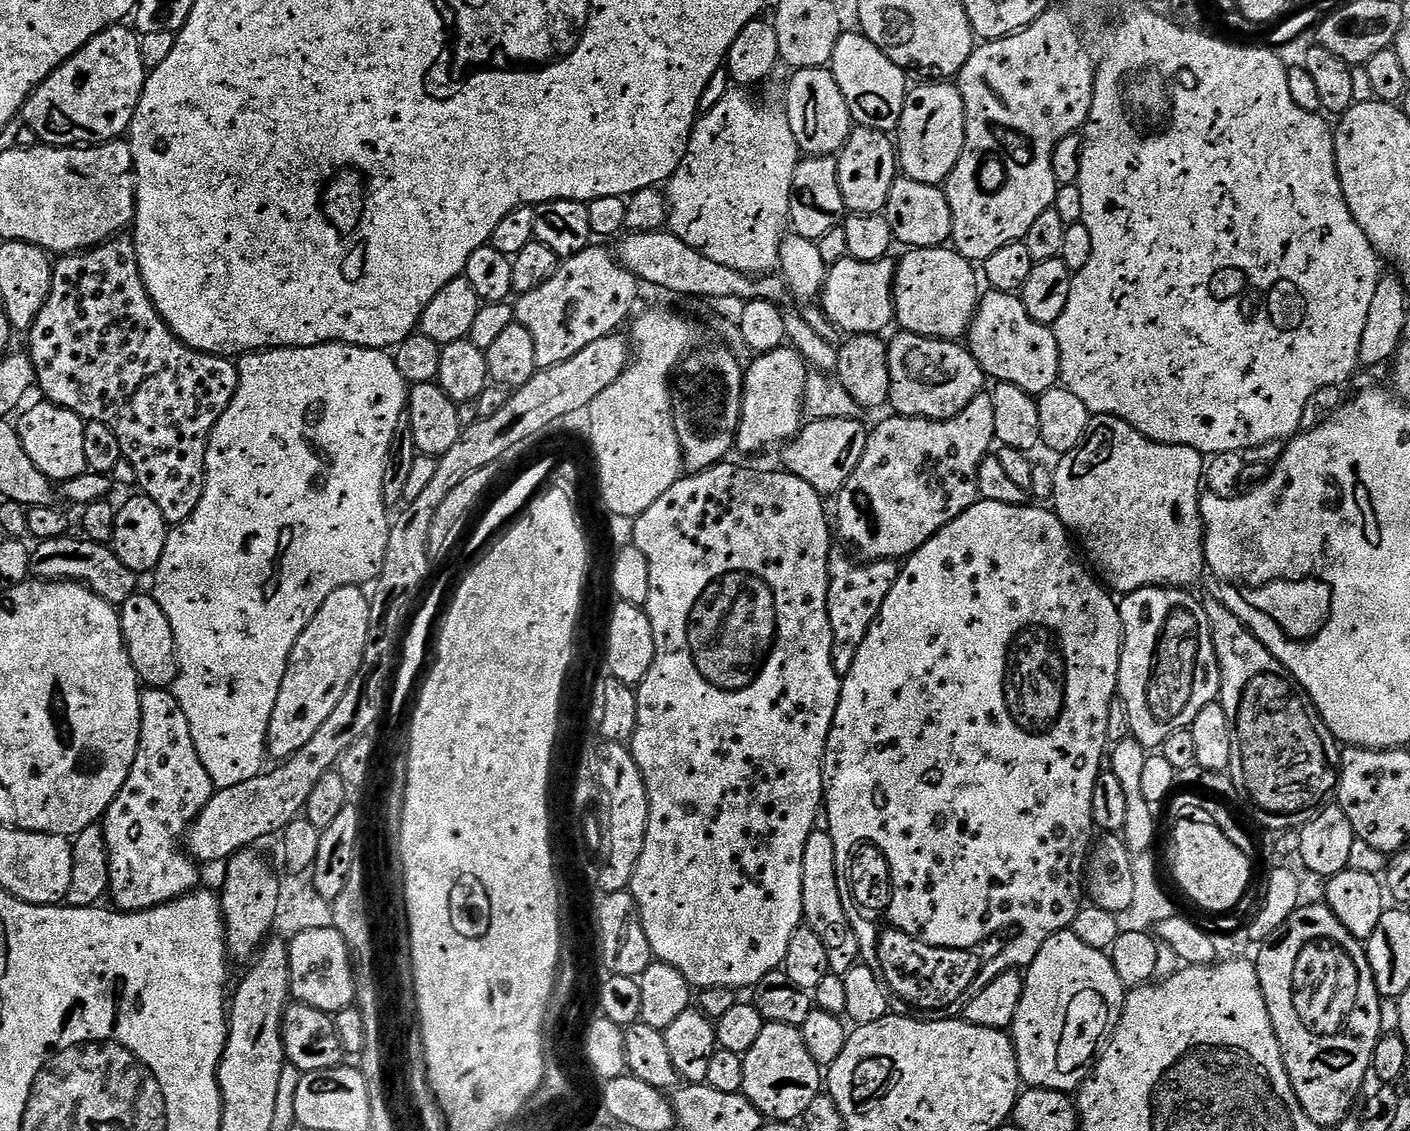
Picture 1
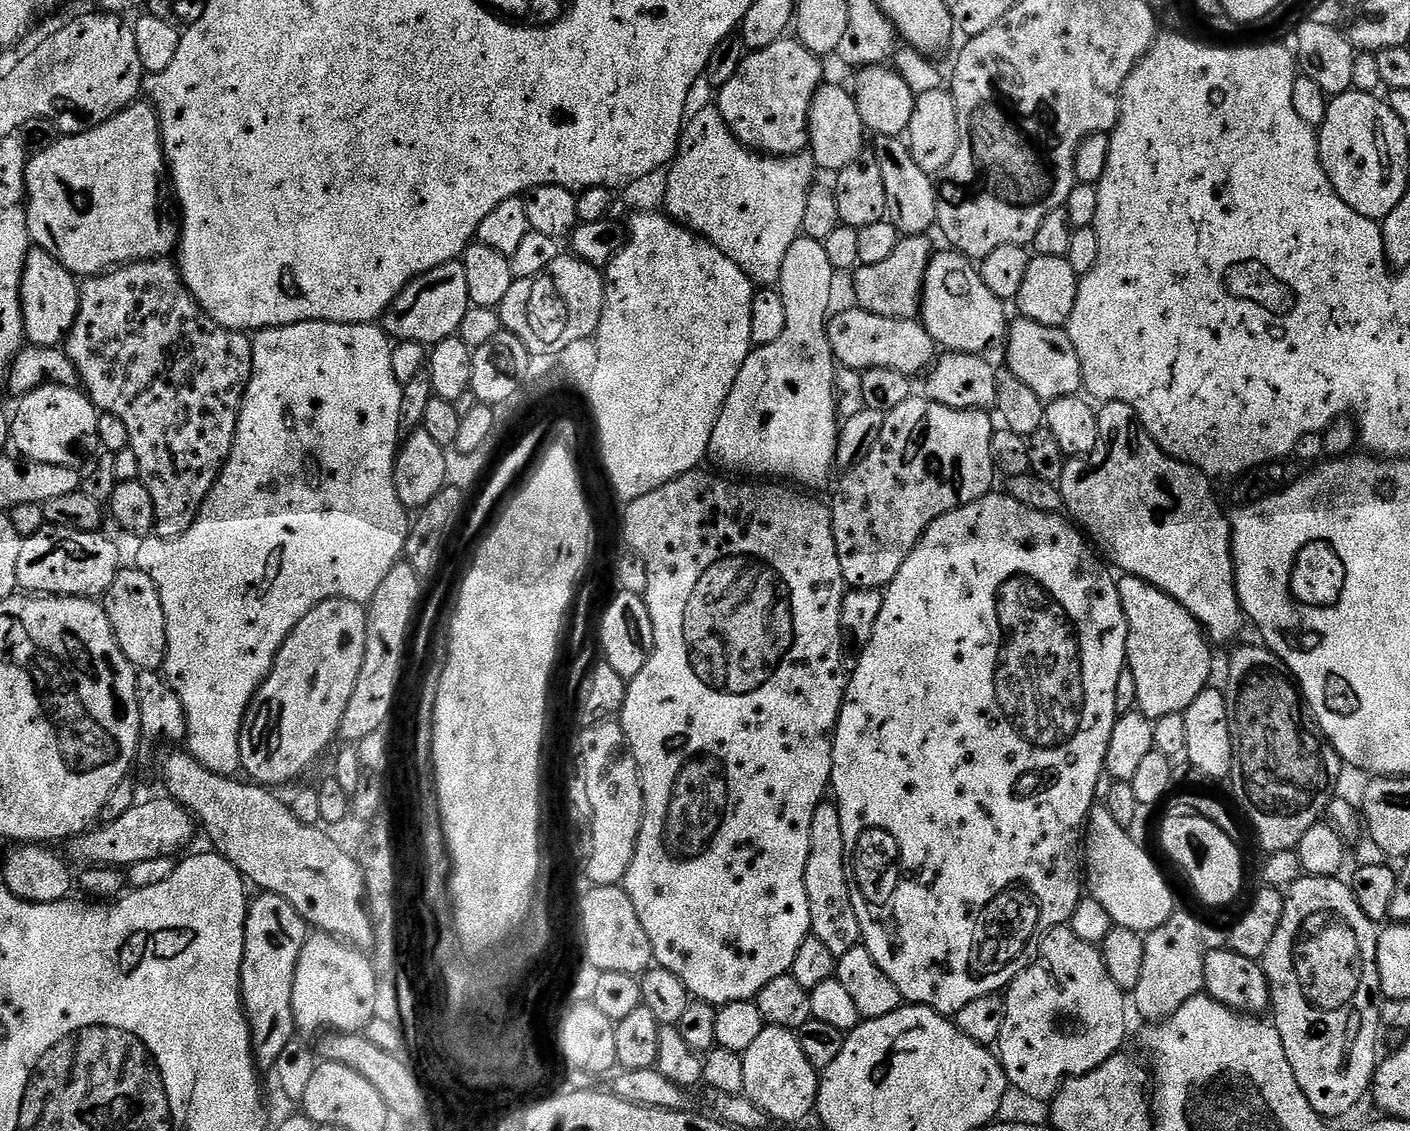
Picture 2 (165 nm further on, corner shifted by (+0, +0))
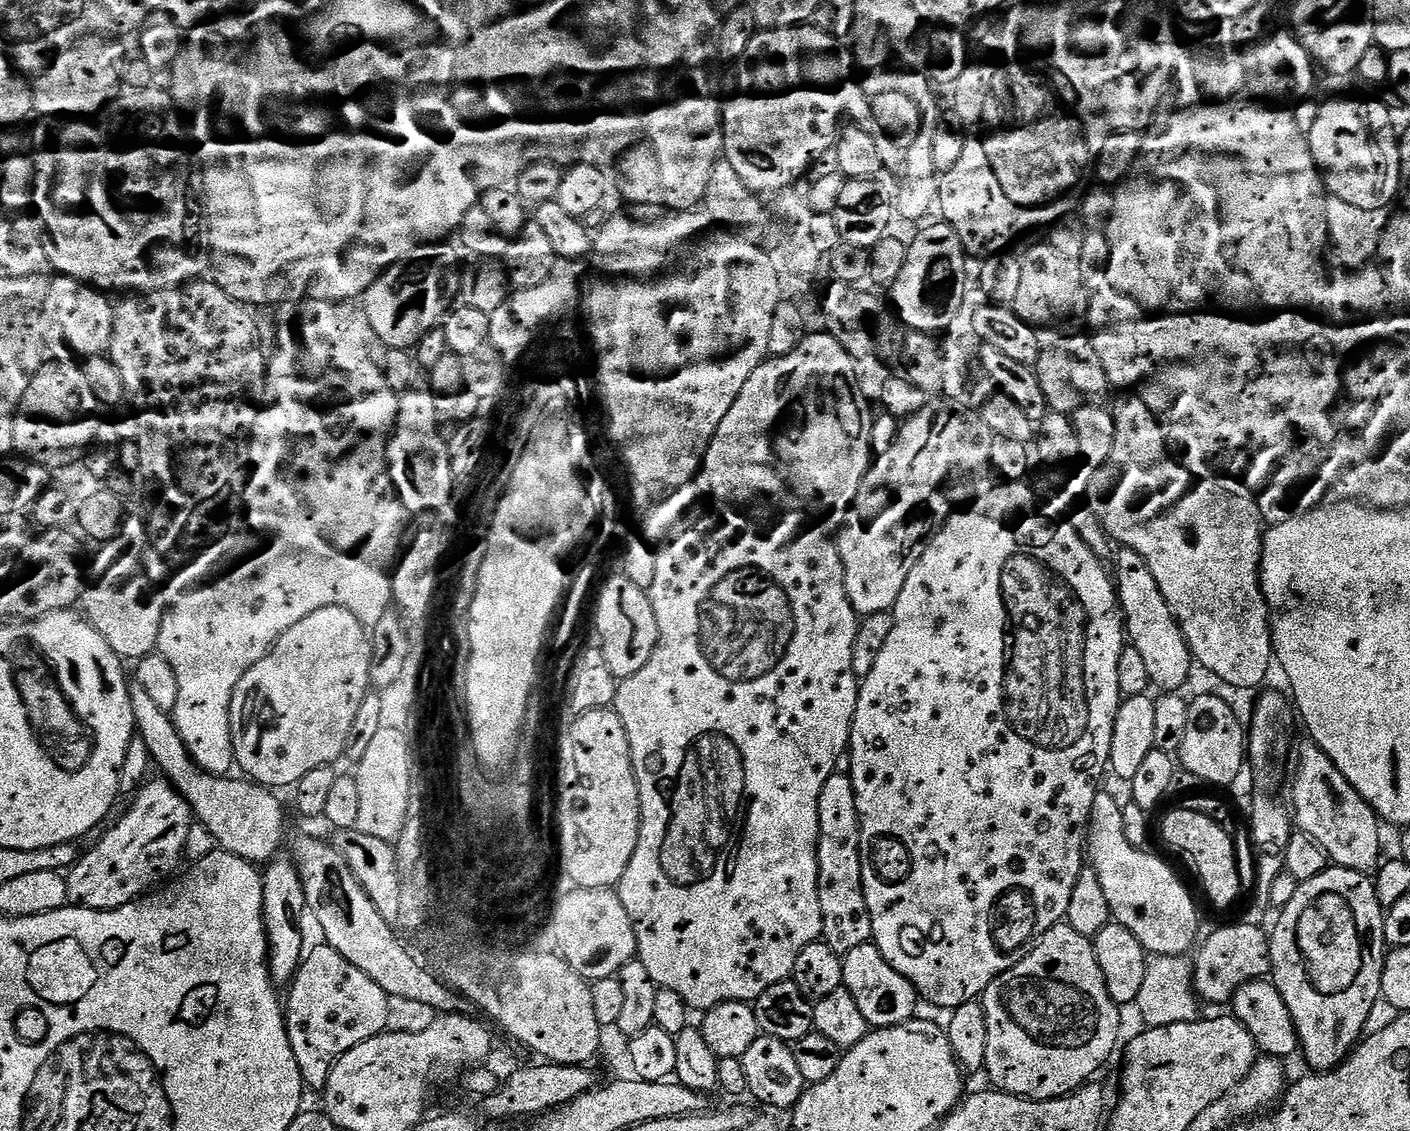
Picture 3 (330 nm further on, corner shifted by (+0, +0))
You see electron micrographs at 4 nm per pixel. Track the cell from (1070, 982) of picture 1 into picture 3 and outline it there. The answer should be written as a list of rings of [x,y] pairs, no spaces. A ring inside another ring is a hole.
[[[1067,922],[1056,924],[1028,948],[1026,958],[994,978],[982,997],[986,1014],[986,1062],[983,1071],[995,1087],[1028,1100],[1053,1100],[1076,1092],[1112,1056],[1119,1045],[1121,1005],[1110,998],[1098,966],[1095,943]]]

